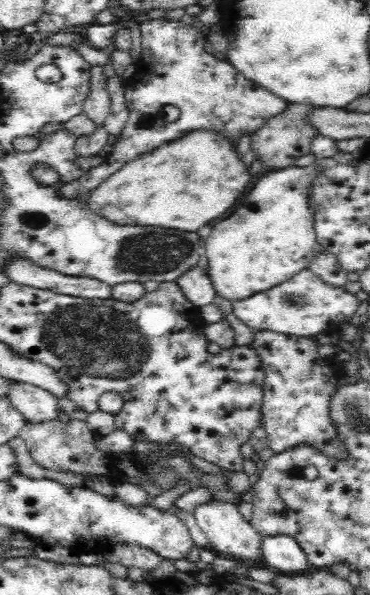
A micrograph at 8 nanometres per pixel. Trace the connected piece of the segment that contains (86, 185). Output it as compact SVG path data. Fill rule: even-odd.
M164 18L145 20L139 24L142 53L135 63L135 74L123 81L129 119L113 145L113 152L105 157L105 161L60 189L60 194L66 199L75 199L95 190L127 162L145 152L153 152L165 142L179 140L187 132L215 131L236 144L243 134L254 133L288 108L285 99L273 96L273 92L243 78L225 57L207 53L203 49L205 31L198 25ZM169 104L181 111L176 122L165 122L162 118L162 110Z

